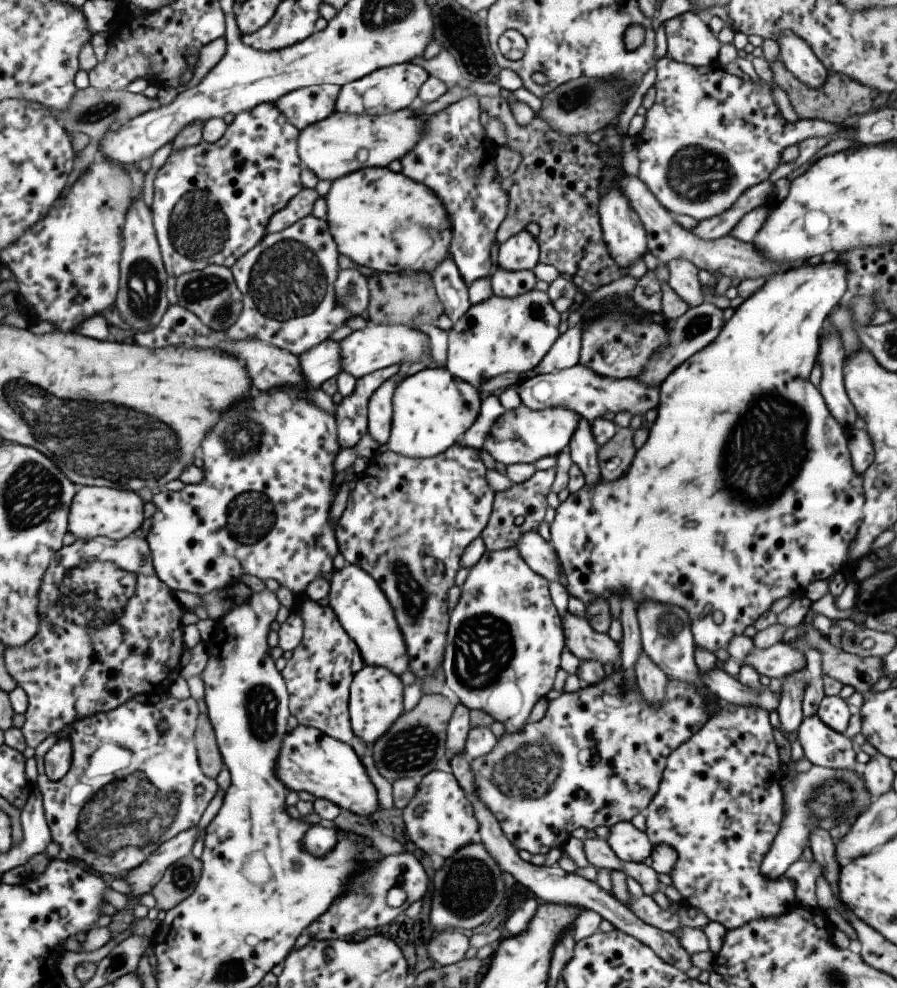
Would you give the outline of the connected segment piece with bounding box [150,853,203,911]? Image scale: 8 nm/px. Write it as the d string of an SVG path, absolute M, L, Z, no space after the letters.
M188 853L174 862L174 864L171 864L164 872L164 876L150 892L156 899L156 908L169 911L179 905L185 898L188 898L195 891L196 885L200 880L202 867L201 858L195 858L192 853Z

